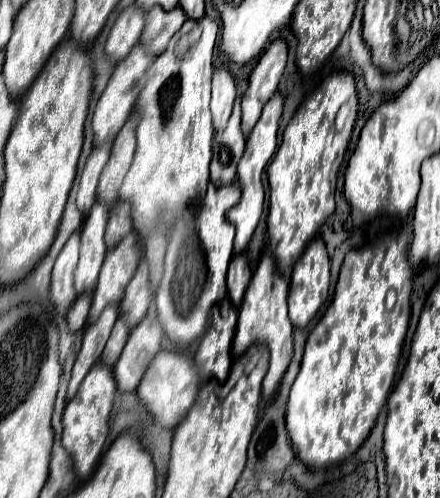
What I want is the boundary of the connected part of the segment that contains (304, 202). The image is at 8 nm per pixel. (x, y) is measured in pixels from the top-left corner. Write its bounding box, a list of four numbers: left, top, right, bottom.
[267,75,355,273]

